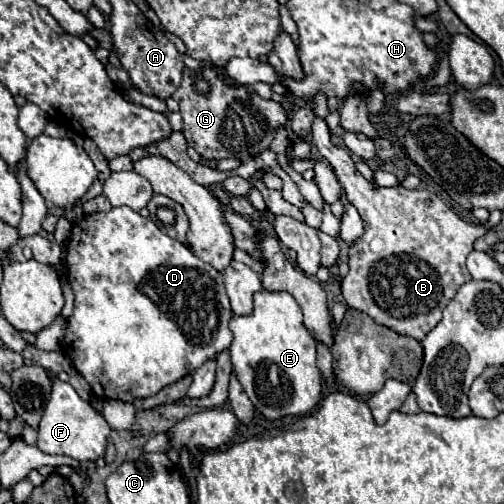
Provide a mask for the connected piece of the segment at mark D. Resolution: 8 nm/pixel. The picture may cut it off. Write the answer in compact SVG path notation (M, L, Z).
M114 207L108 213L86 215L72 227L66 251L66 267L68 277L72 277L76 301L62 351L90 383L98 399L134 401L156 395L232 345L232 333L228 329L232 307L222 273L200 261L188 245L162 233L150 217L142 217L130 207Z

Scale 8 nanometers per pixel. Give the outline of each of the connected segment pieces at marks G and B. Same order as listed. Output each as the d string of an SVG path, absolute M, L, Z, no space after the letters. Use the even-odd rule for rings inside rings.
M184 69L182 85L176 89L172 97L180 105L180 113L184 119L182 133L188 145L194 147L206 161L220 161L226 157L236 157L244 161L248 159L248 155L258 155L264 149L268 149L274 137L274 129L286 125L286 113L280 103L274 103L272 99L270 101L260 99L252 87L236 85L226 75L224 79L220 79L216 75L216 69L200 69L200 71ZM198 75L206 77L212 83L212 91L208 97L198 95L192 89L192 79Z
M314 115L314 123L312 123L312 141L314 141L318 153L332 165L334 173L338 175L338 179L342 183L342 189L344 189L348 201L358 209L362 221L366 223L364 235L350 247L350 261L348 261L350 271L342 279L342 295L344 295L348 307L354 307L354 309L370 315L376 323L380 323L396 333L422 341L428 335L428 331L432 331L436 327L436 323L440 321L442 309L456 295L456 289L460 289L460 285L464 285L472 279L472 275L466 269L466 257L472 251L474 241L478 237L482 237L494 223L498 223L500 211L492 213L490 223L474 225L474 223L462 221L438 195L434 195L426 189L410 191L400 185L372 187L372 183L368 179L364 179L360 175L360 171L356 169L356 165L350 157L350 151L340 149L330 141L330 129L328 129L326 121L318 115Z

